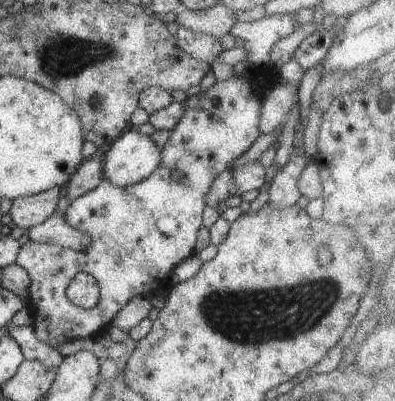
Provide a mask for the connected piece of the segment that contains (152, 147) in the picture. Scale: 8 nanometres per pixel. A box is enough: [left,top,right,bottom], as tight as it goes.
[103,127,162,187]

